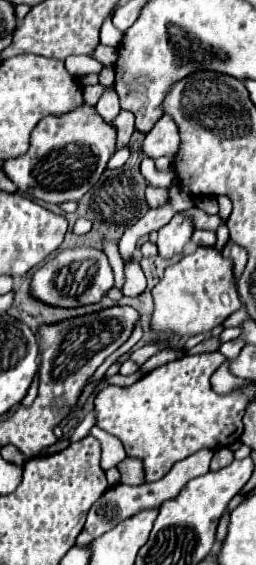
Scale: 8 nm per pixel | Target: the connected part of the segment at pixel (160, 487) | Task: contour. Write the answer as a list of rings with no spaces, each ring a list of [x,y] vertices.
[[[204,448],[204,450],[200,450],[200,452],[188,456],[188,458],[180,460],[180,462],[176,462],[176,464],[172,466],[172,470],[170,470],[164,478],[160,478],[160,480],[156,480],[156,482],[140,484],[140,486],[130,486],[122,483],[110,486],[108,488],[109,490],[106,490],[106,492],[94,502],[94,506],[90,508],[88,520],[86,520],[86,524],[84,524],[84,530],[78,534],[78,544],[76,544],[76,546],[86,546],[86,542],[96,540],[98,536],[102,536],[104,532],[112,530],[112,528],[114,528],[116,524],[120,524],[122,520],[132,518],[132,516],[136,516],[136,514],[142,512],[142,510],[154,510],[154,508],[158,508],[164,500],[174,498],[188,480],[198,478],[198,476],[202,476],[202,474],[208,472],[210,458],[212,458],[212,450],[206,450],[206,448]]]

